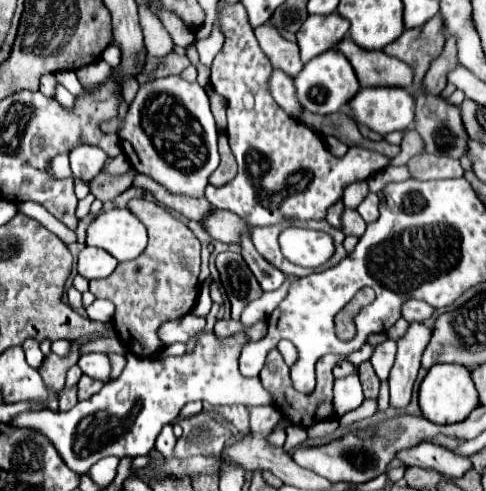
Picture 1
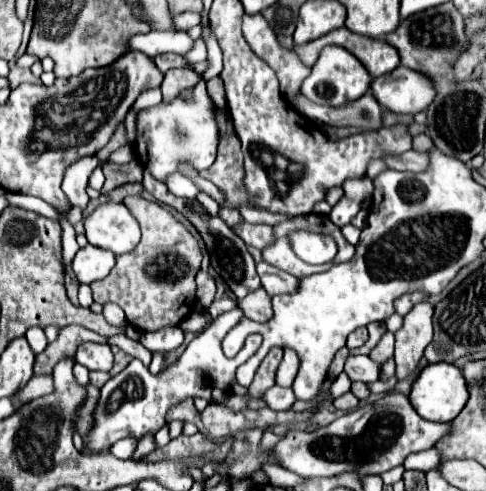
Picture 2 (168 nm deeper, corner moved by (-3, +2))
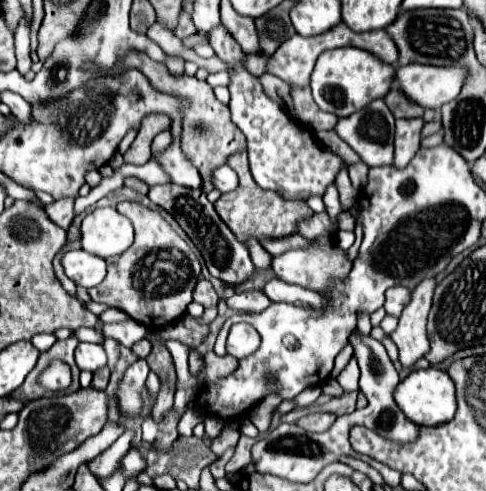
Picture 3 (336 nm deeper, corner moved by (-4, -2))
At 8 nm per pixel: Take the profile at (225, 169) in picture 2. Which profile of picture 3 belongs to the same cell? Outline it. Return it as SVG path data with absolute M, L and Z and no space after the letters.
M236 153L228 159L228 165L238 173L240 185L232 193L224 193L216 203L216 213L220 219L228 225L228 229L238 237L240 243L246 243L250 237L262 241L262 239L280 239L296 233L296 225L302 219L308 219L314 215L314 211L306 205L306 201L288 201L280 197L278 193L260 189L248 169L248 157L246 153Z

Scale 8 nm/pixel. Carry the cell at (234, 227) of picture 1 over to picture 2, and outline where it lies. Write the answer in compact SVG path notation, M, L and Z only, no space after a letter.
M241 221L239 225L233 227L233 231L251 247L263 249L273 241L273 227L271 225L253 225L247 221Z

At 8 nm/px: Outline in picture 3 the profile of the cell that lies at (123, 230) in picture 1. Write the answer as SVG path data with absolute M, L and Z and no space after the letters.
M100 207L82 219L82 249L98 257L124 253L134 241L132 223L114 207Z

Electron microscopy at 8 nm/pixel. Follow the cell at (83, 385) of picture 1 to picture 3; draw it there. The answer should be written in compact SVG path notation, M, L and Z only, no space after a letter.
M106 367L106 369L96 369L94 379L92 379L92 387L96 387L96 389L106 389L108 379L110 379L110 369L108 369L108 367Z

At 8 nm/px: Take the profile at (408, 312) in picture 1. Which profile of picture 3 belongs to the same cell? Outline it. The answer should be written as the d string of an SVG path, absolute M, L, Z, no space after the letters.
M396 285L392 289L386 291L386 301L384 301L384 309L388 315L394 315L394 317L400 317L402 309L408 305L410 301L410 291L402 285Z

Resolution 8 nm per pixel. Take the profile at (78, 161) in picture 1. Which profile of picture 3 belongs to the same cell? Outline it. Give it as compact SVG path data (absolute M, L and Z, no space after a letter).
M60 199L44 207L50 221L62 229L68 229L74 217L74 199Z

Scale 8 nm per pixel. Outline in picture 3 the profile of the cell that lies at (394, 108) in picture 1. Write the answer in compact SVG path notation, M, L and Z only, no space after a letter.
M410 63L398 67L396 79L412 101L424 109L440 109L444 103L458 97L464 81L468 79L468 69Z

